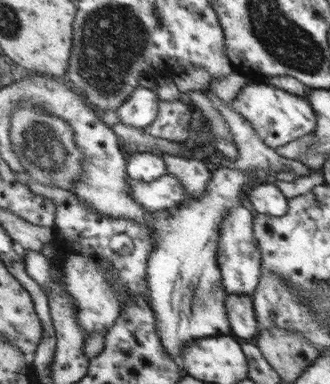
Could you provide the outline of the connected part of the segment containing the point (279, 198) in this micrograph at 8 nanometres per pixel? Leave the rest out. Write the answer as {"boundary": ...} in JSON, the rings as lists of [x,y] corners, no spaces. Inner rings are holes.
{"boundary":[[[274,183],[256,185],[247,196],[254,210],[260,214],[282,217],[289,211],[289,199]]]}

